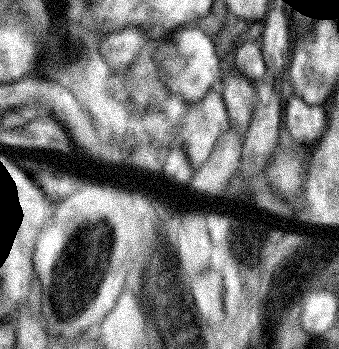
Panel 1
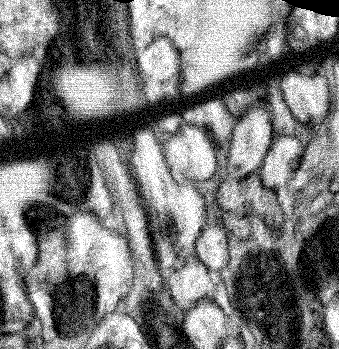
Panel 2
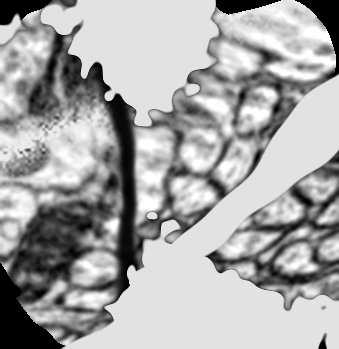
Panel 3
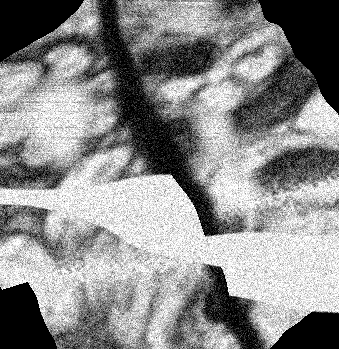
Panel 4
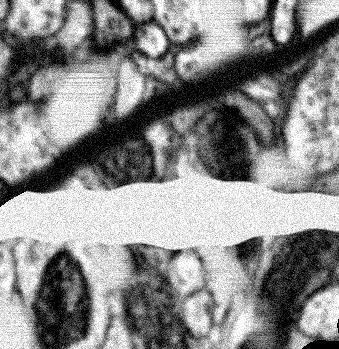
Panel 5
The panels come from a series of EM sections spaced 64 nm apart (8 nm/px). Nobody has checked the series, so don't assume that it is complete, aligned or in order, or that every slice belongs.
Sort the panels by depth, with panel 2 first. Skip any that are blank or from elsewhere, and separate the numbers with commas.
2, 3, 4, 1, 5

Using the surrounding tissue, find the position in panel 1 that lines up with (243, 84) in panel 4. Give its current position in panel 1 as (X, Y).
(199, 279)

